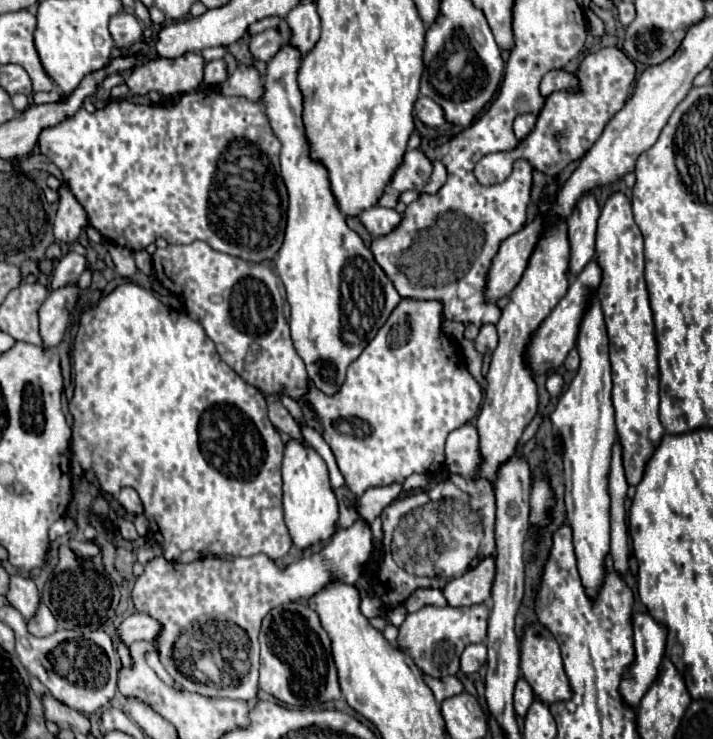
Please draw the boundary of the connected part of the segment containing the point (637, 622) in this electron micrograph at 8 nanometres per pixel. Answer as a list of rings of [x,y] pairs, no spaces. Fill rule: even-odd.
[[[636,614],[632,630],[634,630],[634,660],[630,666],[626,666],[618,692],[624,704],[636,710],[648,686],[652,686],[652,682],[656,680],[658,666],[664,656],[666,630],[650,614]]]

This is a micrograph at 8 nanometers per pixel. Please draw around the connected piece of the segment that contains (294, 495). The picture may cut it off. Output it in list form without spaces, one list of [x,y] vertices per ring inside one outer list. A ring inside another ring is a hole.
[[[296,438],[288,440],[284,446],[282,478],[284,478],[286,526],[290,530],[294,546],[308,548],[324,538],[330,538],[336,530],[338,506],[336,506],[336,496],[328,482],[328,468],[322,456],[302,440]]]

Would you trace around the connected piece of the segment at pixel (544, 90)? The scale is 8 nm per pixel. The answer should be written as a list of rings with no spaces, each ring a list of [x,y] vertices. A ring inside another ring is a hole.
[[[550,70],[540,82],[540,94],[552,94],[554,90],[572,90],[576,86],[576,76],[564,70]]]

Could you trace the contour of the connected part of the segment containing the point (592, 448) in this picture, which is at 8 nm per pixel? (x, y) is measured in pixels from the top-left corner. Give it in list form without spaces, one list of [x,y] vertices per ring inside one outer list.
[[[598,298],[590,300],[590,308],[584,314],[580,324],[580,336],[576,350],[580,354],[580,368],[570,382],[568,390],[560,396],[556,410],[550,414],[551,423],[562,436],[564,444],[564,478],[566,478],[566,514],[568,524],[572,528],[572,546],[576,554],[578,574],[582,578],[582,586],[590,600],[596,600],[604,576],[606,576],[606,556],[610,552],[610,496],[608,496],[608,474],[610,474],[610,458],[612,444],[616,442],[616,426],[612,414],[612,378],[610,378],[610,362],[608,362],[608,334],[604,330],[604,316],[600,310]]]

